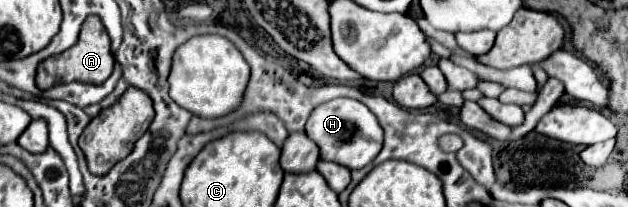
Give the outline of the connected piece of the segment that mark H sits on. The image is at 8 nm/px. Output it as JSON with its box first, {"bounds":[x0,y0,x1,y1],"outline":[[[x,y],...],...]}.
{"bounds":[306,98,382,170],"outline":[[[336,98],[326,104],[316,106],[306,122],[306,134],[320,148],[320,158],[326,162],[336,162],[350,170],[368,166],[376,154],[382,150],[382,126],[376,116],[358,100]]]}

